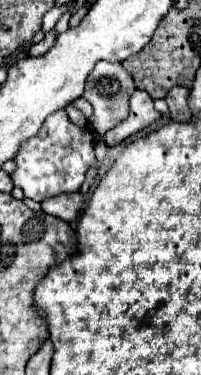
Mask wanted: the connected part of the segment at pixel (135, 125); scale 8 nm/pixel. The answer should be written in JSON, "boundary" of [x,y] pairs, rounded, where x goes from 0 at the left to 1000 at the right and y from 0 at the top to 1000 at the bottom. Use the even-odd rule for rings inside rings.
{"boundary":[[[672,243],[642,269],[642,312],[602,333],[582,333],[542,355],[522,355],[512,371],[532,387],[582,387],[612,371],[652,365],[662,355],[701,349],[711,339],[751,333],[791,312],[801,312],[801,301],[761,285],[761,264],[741,259],[741,248]]]}

